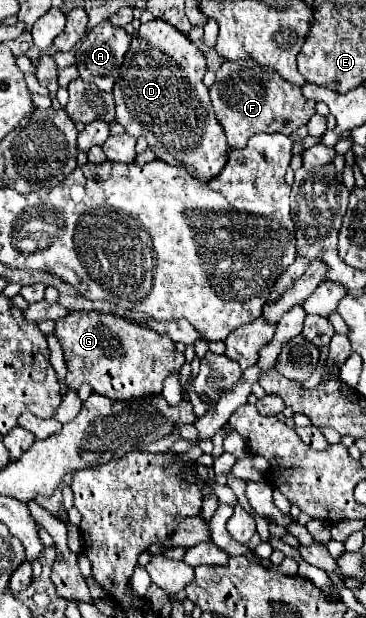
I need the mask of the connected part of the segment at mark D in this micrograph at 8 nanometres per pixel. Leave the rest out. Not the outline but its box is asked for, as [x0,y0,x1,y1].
[113,20,229,180]

